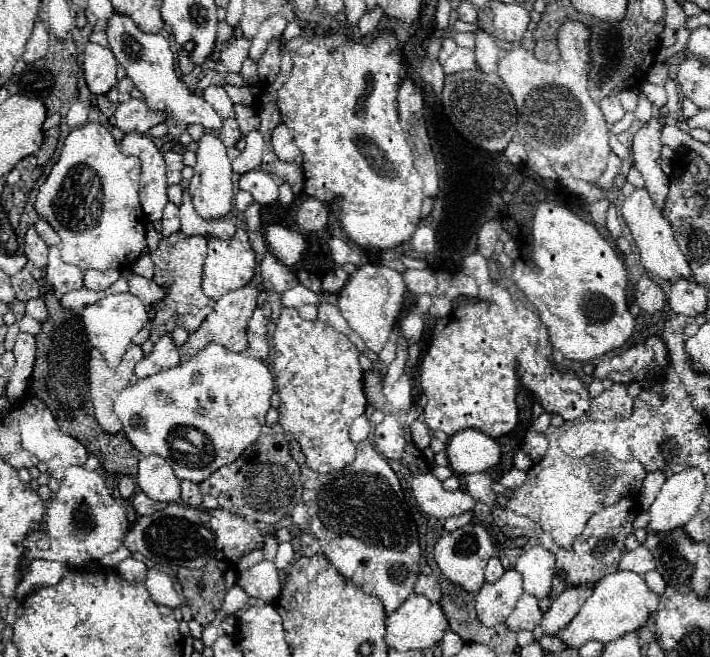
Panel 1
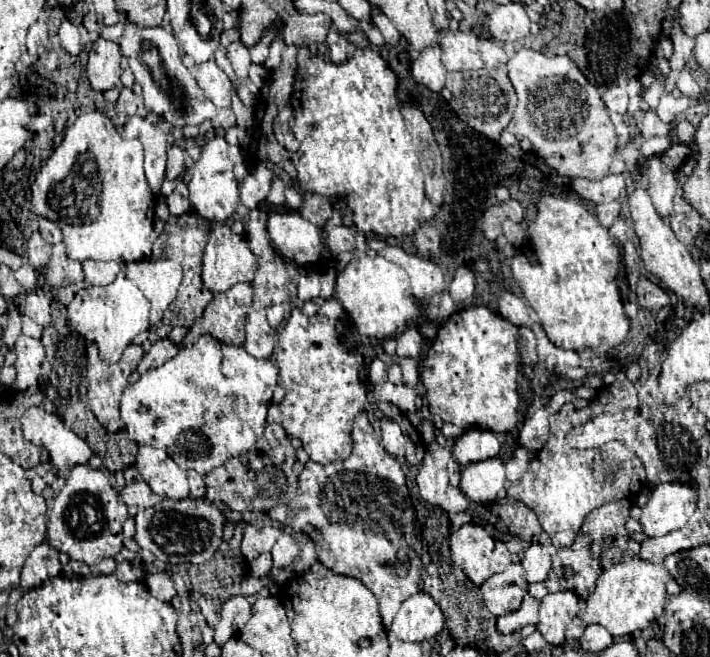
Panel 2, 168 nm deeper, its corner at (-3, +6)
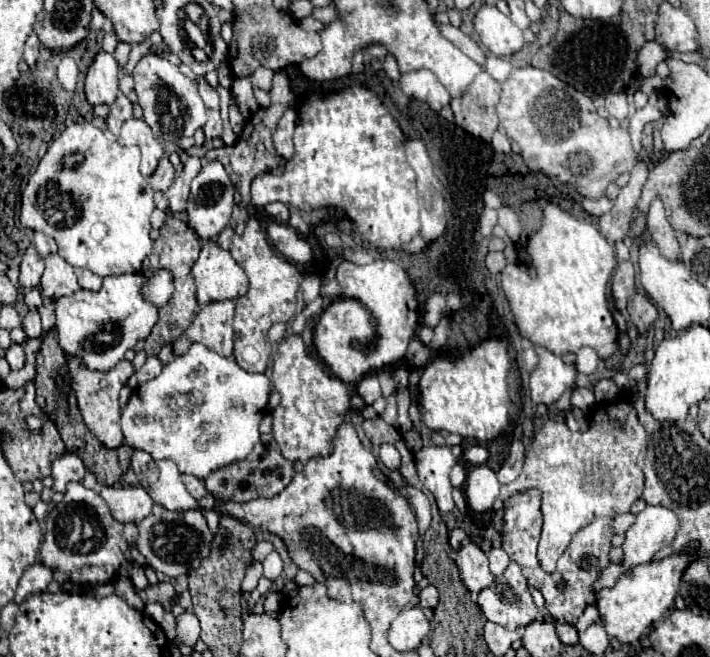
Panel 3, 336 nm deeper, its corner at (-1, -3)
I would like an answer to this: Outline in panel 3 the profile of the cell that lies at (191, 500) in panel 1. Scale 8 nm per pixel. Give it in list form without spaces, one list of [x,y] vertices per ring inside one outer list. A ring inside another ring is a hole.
[[[183,476],[183,484],[187,486],[189,494],[191,494],[195,500],[201,500],[201,498],[207,494],[205,482],[199,480],[199,478],[195,478],[195,476]]]

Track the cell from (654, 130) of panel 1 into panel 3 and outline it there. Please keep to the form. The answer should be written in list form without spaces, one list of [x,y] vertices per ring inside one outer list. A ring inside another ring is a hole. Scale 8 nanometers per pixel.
[[[655,198],[649,214],[647,214],[647,230],[649,236],[653,236],[653,240],[657,240],[657,246],[661,248],[661,252],[665,256],[669,256],[669,260],[679,260],[679,244],[675,240],[673,228],[669,224],[669,218],[665,214],[665,204],[661,198]]]

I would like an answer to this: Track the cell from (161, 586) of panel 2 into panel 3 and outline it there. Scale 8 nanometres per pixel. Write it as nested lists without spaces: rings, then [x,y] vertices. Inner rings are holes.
[[[149,602],[149,604],[145,604],[145,610],[143,610],[151,620],[155,620],[157,624],[163,620],[163,616],[165,616],[165,610],[163,610],[163,606],[159,604],[159,602]]]

